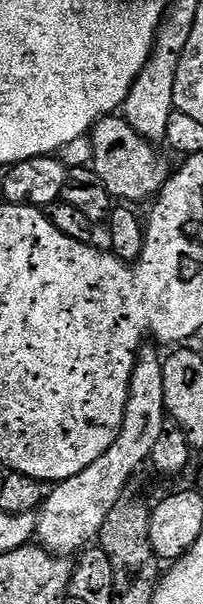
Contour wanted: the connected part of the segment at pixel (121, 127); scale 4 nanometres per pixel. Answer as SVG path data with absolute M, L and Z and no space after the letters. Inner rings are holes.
M113 113L99 119L90 132L90 138L92 143L90 166L98 173L102 185L106 185L113 200L132 201L128 199L148 198L151 200L154 192L164 186L166 170L164 171L163 161L156 159L157 148L141 137L119 114Z

